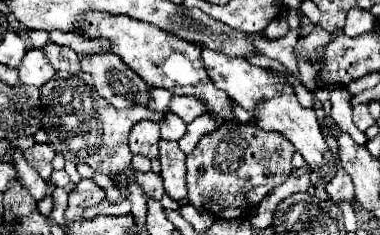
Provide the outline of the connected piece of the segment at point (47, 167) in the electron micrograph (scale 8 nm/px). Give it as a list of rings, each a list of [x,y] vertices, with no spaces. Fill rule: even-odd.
[[[34,144],[32,148],[28,148],[24,152],[24,158],[28,160],[28,164],[32,164],[32,168],[36,168],[36,172],[48,180],[52,174],[52,158],[54,158],[54,150],[48,144]]]

